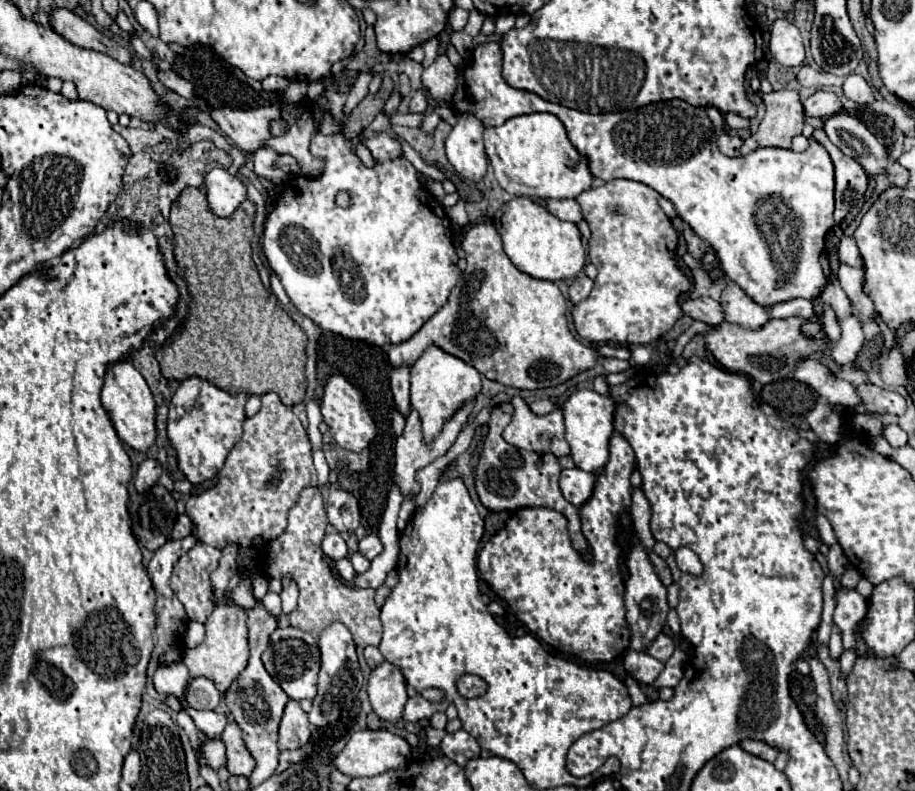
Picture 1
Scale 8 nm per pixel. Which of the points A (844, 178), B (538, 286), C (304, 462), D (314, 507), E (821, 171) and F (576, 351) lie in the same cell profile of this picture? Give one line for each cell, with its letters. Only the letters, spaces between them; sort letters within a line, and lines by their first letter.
A
B F
C
D
E

